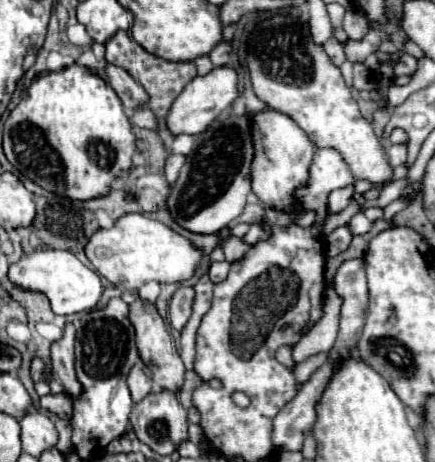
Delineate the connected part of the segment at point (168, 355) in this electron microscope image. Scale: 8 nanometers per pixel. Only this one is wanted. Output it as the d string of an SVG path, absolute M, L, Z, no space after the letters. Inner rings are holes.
M135 300L133 304L129 304L129 320L135 328L135 342L137 342L137 350L139 356L143 360L143 364L151 370L153 380L157 382L157 386L161 386L163 390L177 390L183 384L183 362L175 350L175 342L171 338L171 334L167 332L167 326L163 322L163 318L159 316L157 308L153 302L147 300Z

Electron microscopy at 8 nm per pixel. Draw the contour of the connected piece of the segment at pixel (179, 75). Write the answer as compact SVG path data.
M117 32L107 44L107 54L105 54L105 60L109 64L115 64L123 70L127 70L135 82L139 82L145 92L149 94L149 102L147 106L151 108L151 112L157 116L157 118L165 118L173 100L181 94L181 90L197 76L197 66L195 62L169 62L169 60L163 60L159 56L153 56L149 54L147 50L143 50L133 38L129 38L127 32Z

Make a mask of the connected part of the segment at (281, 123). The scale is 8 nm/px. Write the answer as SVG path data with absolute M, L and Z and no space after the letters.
M277 110L257 112L252 119L252 138L254 158L251 162L251 184L253 192L259 196L263 206L271 206L277 210L293 208L293 190L307 182L309 164L315 152L313 142L307 134L285 114Z

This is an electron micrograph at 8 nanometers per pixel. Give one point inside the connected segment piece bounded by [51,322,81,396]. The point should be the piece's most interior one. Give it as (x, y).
(61, 351)

